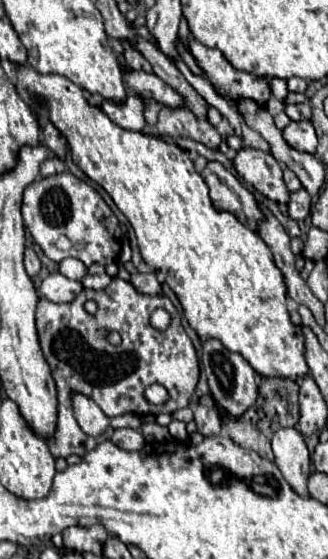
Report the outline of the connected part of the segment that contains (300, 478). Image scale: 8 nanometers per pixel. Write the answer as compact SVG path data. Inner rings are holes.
M296 427L278 429L272 437L272 451L276 457L274 463L290 487L294 487L298 495L308 495L306 483L310 475L310 453Z

